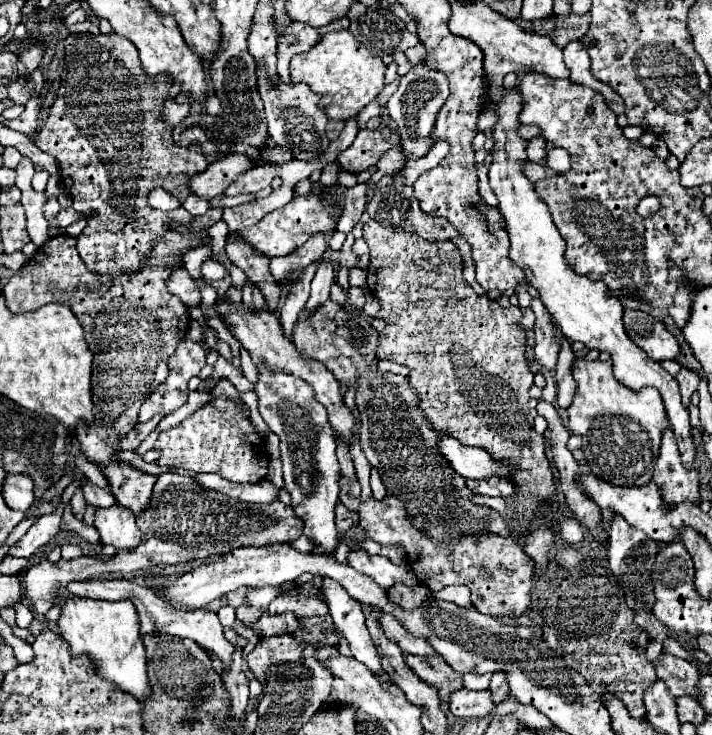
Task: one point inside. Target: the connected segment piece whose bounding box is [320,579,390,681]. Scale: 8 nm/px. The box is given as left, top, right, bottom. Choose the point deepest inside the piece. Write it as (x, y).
(347, 614)

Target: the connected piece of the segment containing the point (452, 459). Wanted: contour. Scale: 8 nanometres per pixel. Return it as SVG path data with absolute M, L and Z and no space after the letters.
M442 437L442 441L438 441L438 449L450 467L464 479L484 479L492 475L504 477L510 471L508 465L494 461L486 451L478 447L466 447L452 437Z

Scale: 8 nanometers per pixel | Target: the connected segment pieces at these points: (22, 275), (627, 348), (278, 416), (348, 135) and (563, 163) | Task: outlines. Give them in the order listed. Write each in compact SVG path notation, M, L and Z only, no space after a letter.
M60 233L56 237L50 237L36 251L36 255L32 259L28 259L28 263L18 273L14 273L14 277L4 287L6 305L12 313L34 311L46 303L66 303L72 309L72 313L78 317L78 321L84 329L86 343L90 345L90 351L94 355L92 393L94 393L94 411L98 411L98 417L90 425L82 425L82 429L76 429L76 439L80 441L80 451L86 455L86 459L90 463L96 463L102 469L116 501L120 505L126 505L134 515L138 515L140 511L144 511L150 505L152 487L156 483L156 477L142 473L140 469L132 467L128 461L114 459L114 455L122 453L120 439L124 435L128 435L134 429L134 425L138 423L138 409L140 409L142 401L156 389L158 383L162 383L168 377L168 357L178 347L180 339L186 337L186 333L188 333L188 323L190 323L188 307L182 305L180 297L174 297L168 291L166 281L168 281L172 269L182 265L182 253L190 251L192 241L210 243L206 233L202 233L202 235L166 233L162 237L156 237L154 245L150 247L152 255L148 257L146 265L142 265L142 269L138 269L138 273L130 273L130 275L122 273L120 279L112 279L112 286L110 286L108 277L86 269L84 261L78 255L78 249L76 249L76 237Z
M518 87L504 89L502 99L496 105L498 121L492 125L492 157L494 163L490 165L490 185L500 201L500 213L508 223L510 235L510 259L524 271L526 281L538 289L540 301L552 315L554 323L560 327L562 335L572 341L580 341L590 349L610 353L614 363L614 377L626 387L640 391L642 387L656 387L664 399L668 421L676 433L676 441L682 453L682 463L694 469L694 443L690 437L690 417L688 409L680 401L680 391L676 379L662 369L660 363L646 357L646 353L630 341L622 325L622 303L616 297L608 297L608 287L604 281L592 281L586 275L576 275L574 269L564 261L566 241L562 239L560 231L556 229L548 205L540 201L534 183L524 175L524 165L530 161L526 155L528 139L518 135L520 121L518 113L522 111L522 95Z
M258 369L254 393L258 395L258 411L262 419L270 431L280 437L284 487L292 495L294 513L306 523L304 535L314 543L312 553L330 555L338 543L334 509L340 493L340 465L336 459L336 441L328 423L326 407L314 399L314 389L310 389L310 385L278 369Z
M350 117L350 121L346 121L346 127L344 127L344 131L340 133L340 137L338 137L336 141L332 141L330 147L326 149L326 153L322 153L316 161L326 161L326 163L336 161L336 155L338 155L340 151L344 151L348 145L352 145L352 141L356 139L358 131L360 131L360 129L358 129L356 117Z
M552 149L548 153L548 167L554 171L566 171L570 169L570 155L564 149Z

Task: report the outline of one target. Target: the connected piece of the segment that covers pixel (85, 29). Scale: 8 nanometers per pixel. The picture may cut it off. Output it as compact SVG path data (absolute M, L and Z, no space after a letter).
M89 19L82 23L68 26L67 29L72 34L89 33L97 35L100 33L98 24Z

